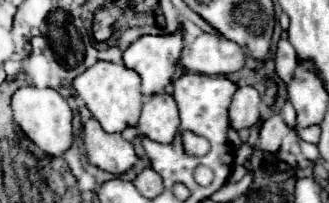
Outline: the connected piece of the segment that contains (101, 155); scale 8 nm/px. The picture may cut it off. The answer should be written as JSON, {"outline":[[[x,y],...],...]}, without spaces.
{"outline":[[[90,118],[82,126],[82,138],[86,156],[92,166],[98,166],[112,174],[122,174],[138,160],[134,146],[122,138],[122,134],[108,134],[102,130],[98,120]]]}

